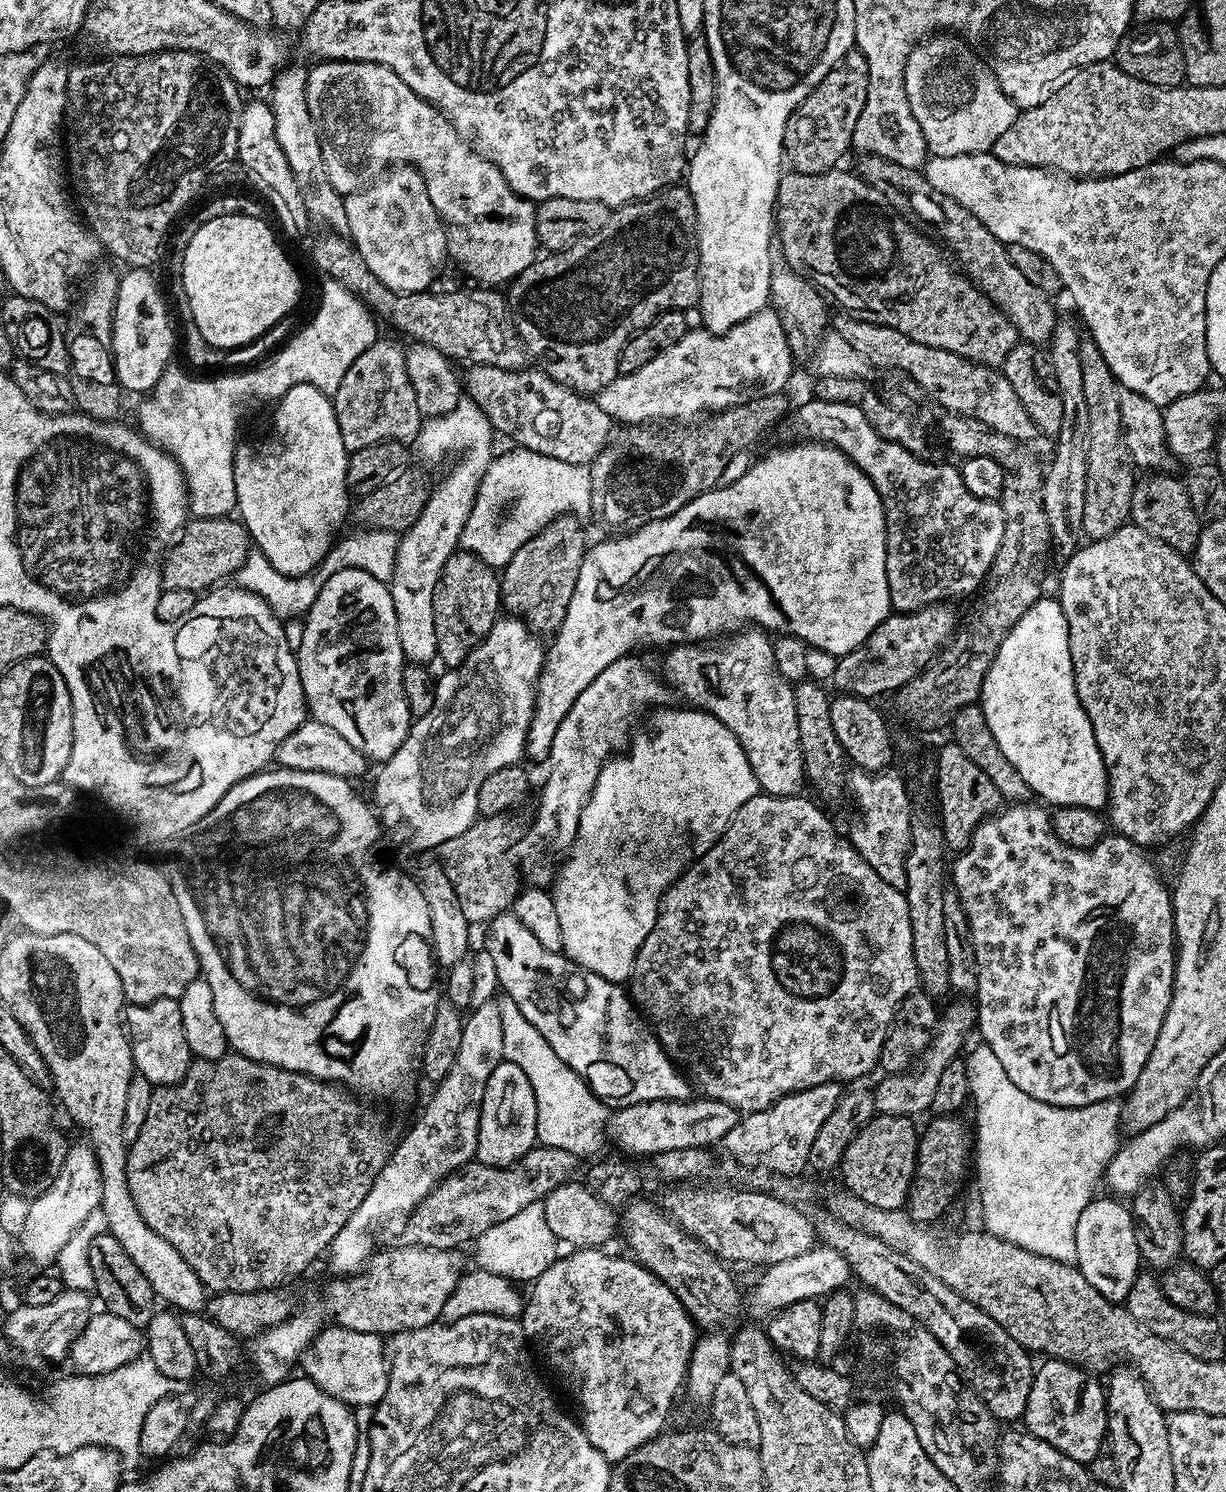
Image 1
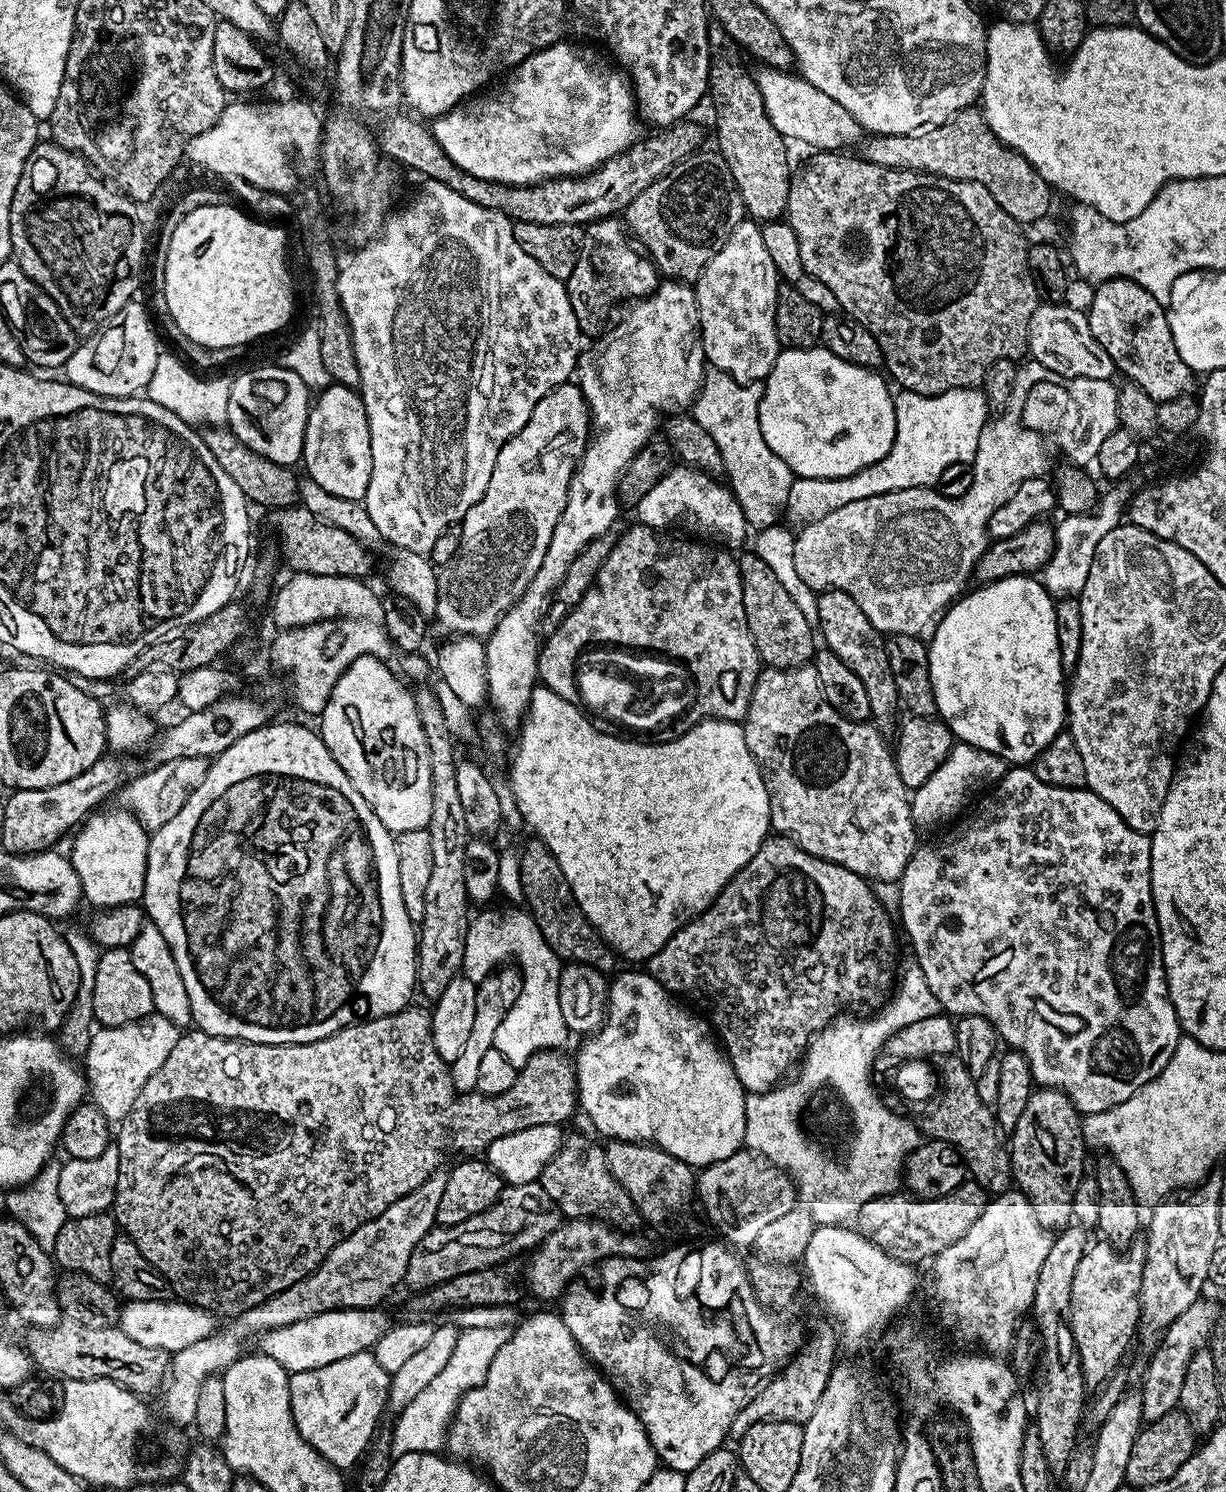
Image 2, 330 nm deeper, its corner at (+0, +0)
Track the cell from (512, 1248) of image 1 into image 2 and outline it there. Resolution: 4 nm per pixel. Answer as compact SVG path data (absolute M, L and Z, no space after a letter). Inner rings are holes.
M470 1329L459 1333L457 1338L457 1346L450 1355L450 1360L446 1366L426 1386L426 1390L422 1390L422 1394L410 1402L400 1415L395 1417L394 1423L391 1425L393 1434L392 1455L393 1457L402 1454L410 1454L411 1452L434 1452L439 1453L445 1447L446 1437L448 1434L448 1426L452 1423L452 1413L456 1411L457 1404L460 1403L468 1391L476 1388L486 1378L490 1370L490 1364L494 1362L494 1354L498 1354L498 1350L503 1346L506 1339L505 1329Z

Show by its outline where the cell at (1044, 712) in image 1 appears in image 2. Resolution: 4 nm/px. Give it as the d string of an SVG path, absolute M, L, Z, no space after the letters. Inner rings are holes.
M1028 574L1018 576L1007 576L1005 580L994 580L980 586L977 592L969 591L961 595L939 617L935 625L936 633L932 640L927 641L928 645L928 669L930 670L930 682L932 693L936 703L936 716L948 725L953 737L965 745L973 744L978 746L985 754L992 752L1001 756L1012 766L1028 766L1033 763L1036 756L1042 754L1046 746L1054 741L1054 738L1063 733L1066 728L1066 673L1063 670L1062 662L1059 660L1058 626L1056 625L1056 606L1054 597L1044 588L1039 579Z

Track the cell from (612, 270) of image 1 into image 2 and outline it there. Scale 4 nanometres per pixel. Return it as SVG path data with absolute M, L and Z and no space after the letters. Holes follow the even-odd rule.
M697 151L682 163L675 164L664 176L646 186L646 190L642 190L642 194L638 194L638 198L634 198L634 202L626 209L626 227L629 233L638 241L648 259L656 265L657 273L676 282L696 281L706 262L710 262L710 258L722 250L732 231L746 216L740 191L730 174L728 163L715 151L704 151Z

